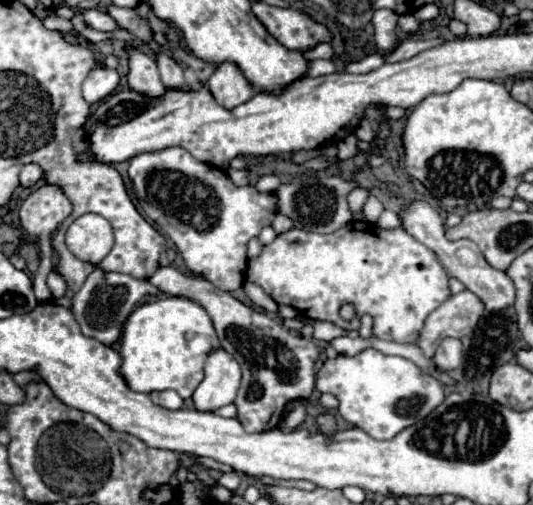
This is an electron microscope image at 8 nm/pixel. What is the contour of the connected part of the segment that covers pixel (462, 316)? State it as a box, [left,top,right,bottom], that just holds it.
[418,291,484,359]

